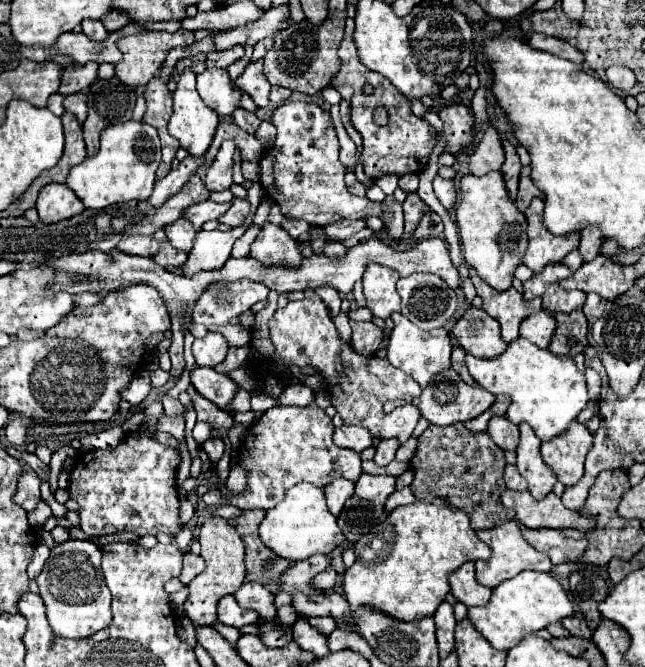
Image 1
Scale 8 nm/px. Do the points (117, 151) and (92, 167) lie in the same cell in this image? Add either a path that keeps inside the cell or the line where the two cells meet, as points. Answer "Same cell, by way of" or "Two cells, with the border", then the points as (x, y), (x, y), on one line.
Same cell, by way of (105, 159)

